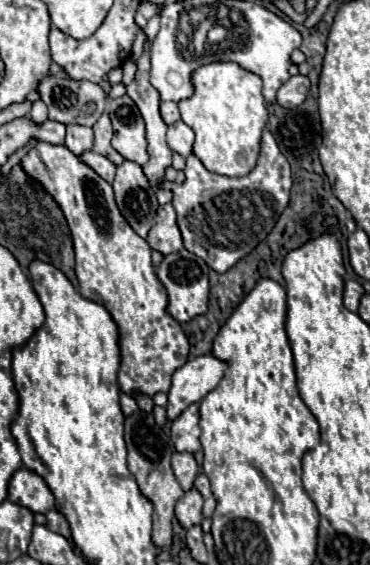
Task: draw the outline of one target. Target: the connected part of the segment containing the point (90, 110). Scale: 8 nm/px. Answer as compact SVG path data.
M46 75L38 83L38 93L48 107L50 119L64 125L78 123L88 127L98 121L106 109L106 95L96 83L84 81L84 89L80 85L80 81L56 75Z

